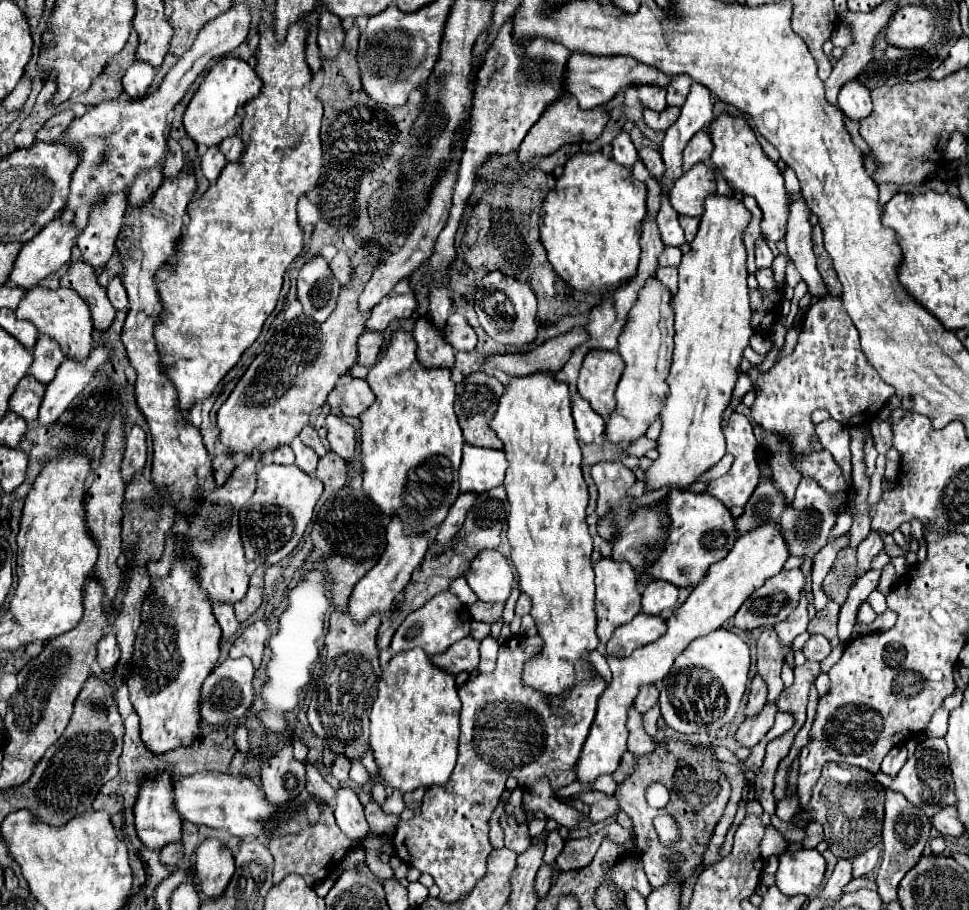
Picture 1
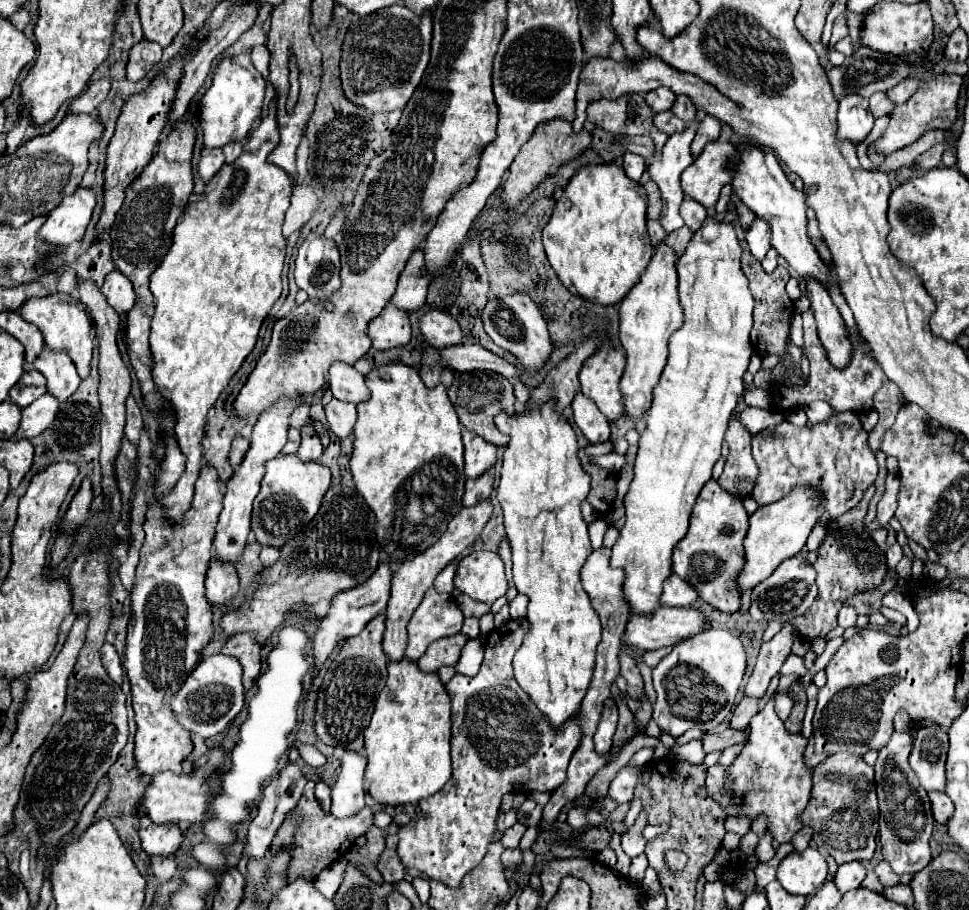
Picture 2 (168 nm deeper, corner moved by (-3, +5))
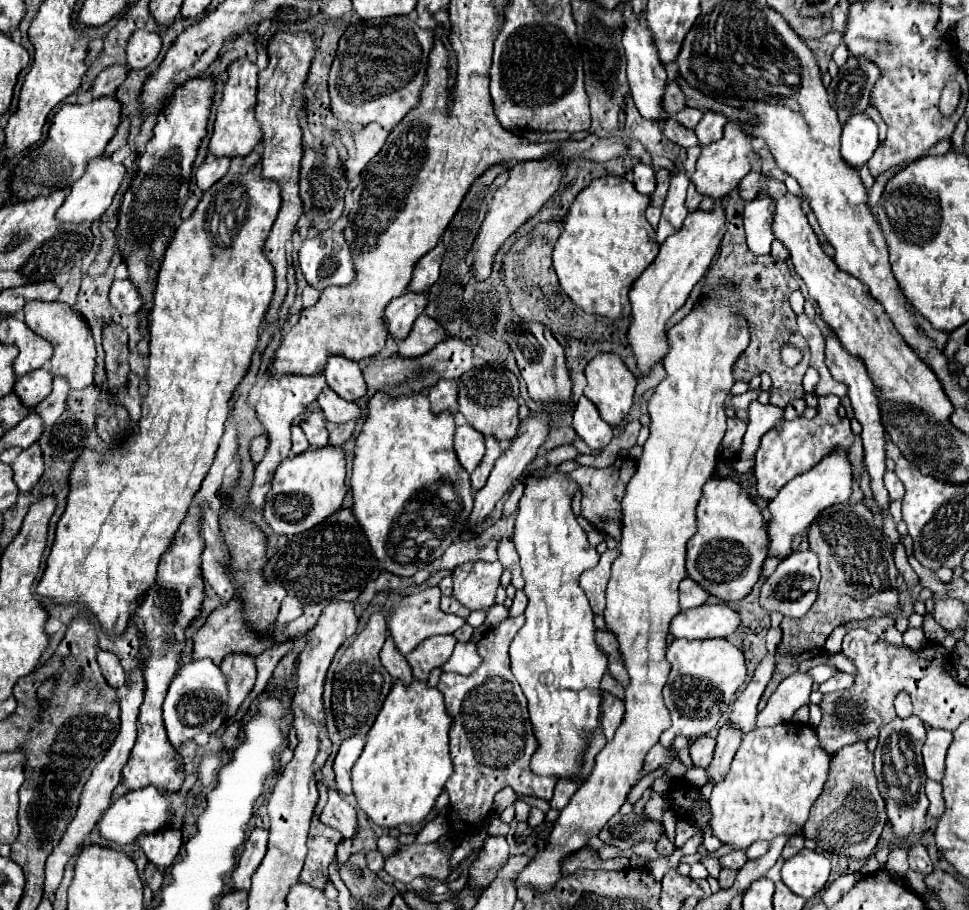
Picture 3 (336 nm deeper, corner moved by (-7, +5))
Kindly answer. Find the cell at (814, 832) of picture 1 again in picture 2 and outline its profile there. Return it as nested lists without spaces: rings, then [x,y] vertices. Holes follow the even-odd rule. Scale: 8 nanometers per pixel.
[[[804,826],[794,838],[792,838],[792,844],[794,844],[794,850],[796,852],[804,852],[806,848],[808,848],[808,842],[812,840],[812,828],[808,828],[808,826]]]

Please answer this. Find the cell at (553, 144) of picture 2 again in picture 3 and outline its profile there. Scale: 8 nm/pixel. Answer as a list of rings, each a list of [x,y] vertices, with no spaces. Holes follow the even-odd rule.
[[[556,156],[546,158],[546,160],[528,160],[528,162],[518,162],[516,166],[510,168],[508,180],[506,184],[502,184],[492,198],[492,204],[486,212],[486,218],[482,222],[482,228],[474,240],[474,262],[472,262],[472,270],[474,270],[474,278],[476,282],[484,282],[490,272],[492,272],[492,264],[494,264],[494,256],[500,250],[500,246],[532,216],[536,216],[536,212],[540,212],[540,208],[552,198],[552,194],[558,190],[560,178],[564,176],[564,170],[560,168],[560,160]]]

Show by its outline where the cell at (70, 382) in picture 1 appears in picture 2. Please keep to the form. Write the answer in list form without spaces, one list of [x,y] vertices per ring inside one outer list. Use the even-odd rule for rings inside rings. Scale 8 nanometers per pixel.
[[[48,392],[44,396],[40,396],[38,400],[34,400],[30,406],[26,406],[22,410],[22,420],[20,420],[20,428],[16,432],[16,440],[34,438],[34,436],[42,434],[56,418],[58,408],[60,408],[60,402],[56,400],[56,396],[52,396]]]

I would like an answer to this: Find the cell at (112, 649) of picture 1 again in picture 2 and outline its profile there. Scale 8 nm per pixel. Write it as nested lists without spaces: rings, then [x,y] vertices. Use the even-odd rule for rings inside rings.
[[[106,642],[102,648],[100,648],[100,654],[102,654],[102,664],[106,668],[106,672],[110,674],[110,678],[116,682],[116,684],[122,684],[122,676],[124,676],[124,670],[122,670],[122,660],[120,660],[120,654],[116,652],[116,648]]]

